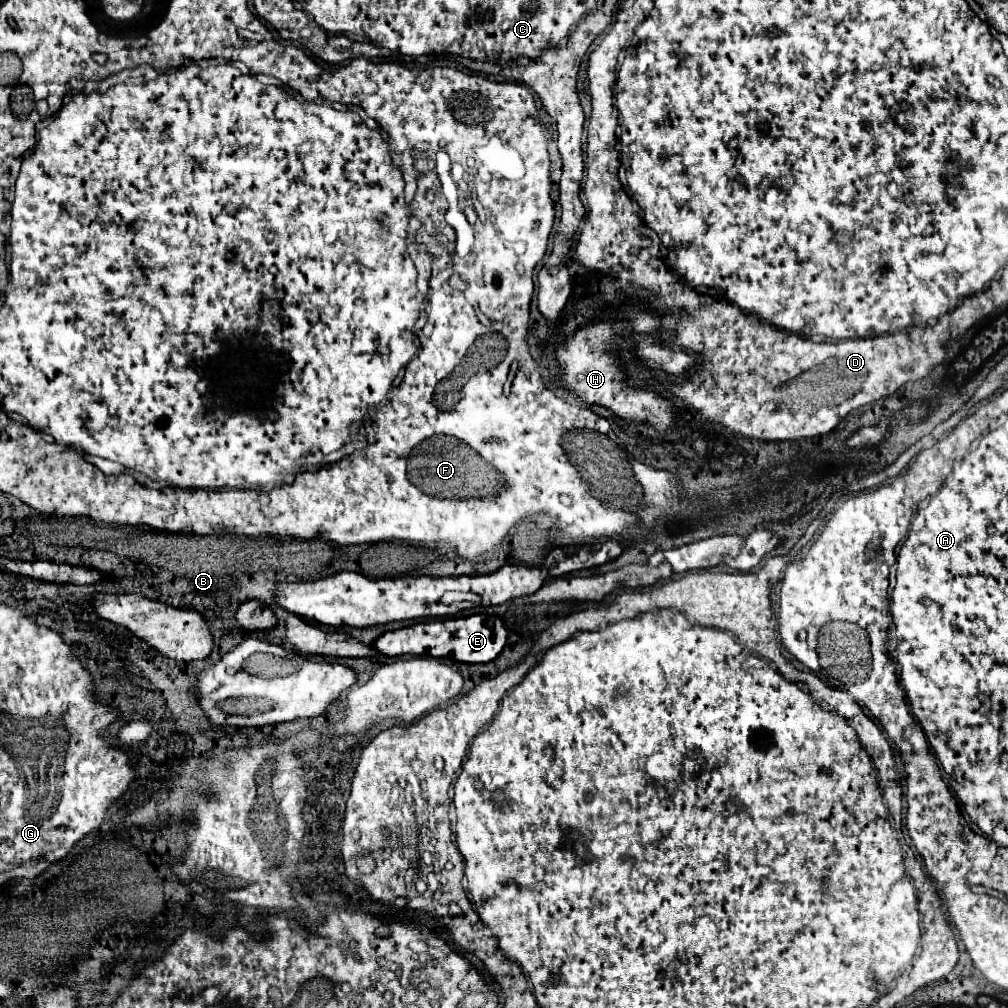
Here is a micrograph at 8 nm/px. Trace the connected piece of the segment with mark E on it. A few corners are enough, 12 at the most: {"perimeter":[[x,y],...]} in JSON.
{"perimeter":[[495,615],[415,623],[379,635],[385,657],[489,663],[507,643]]}

